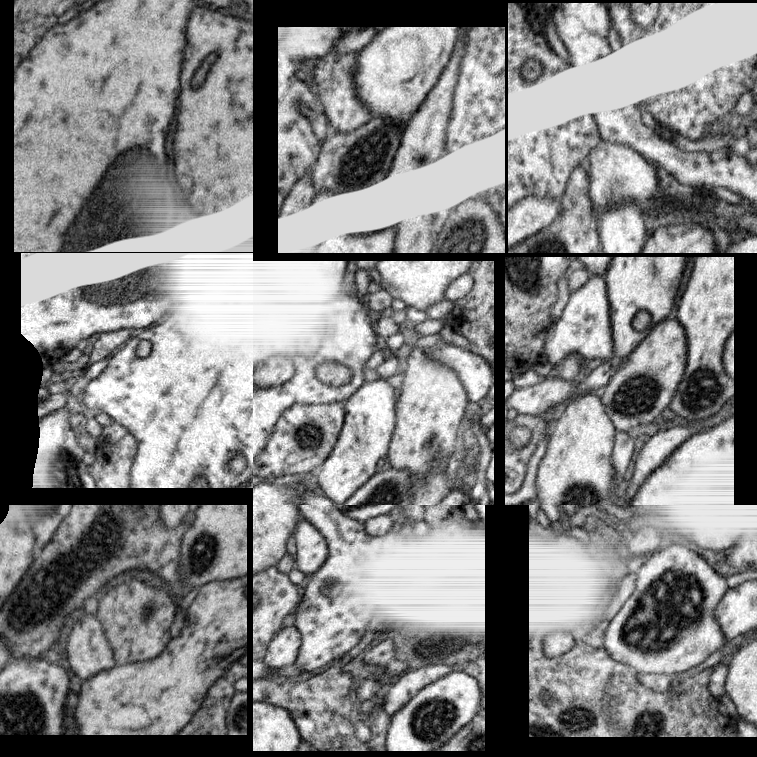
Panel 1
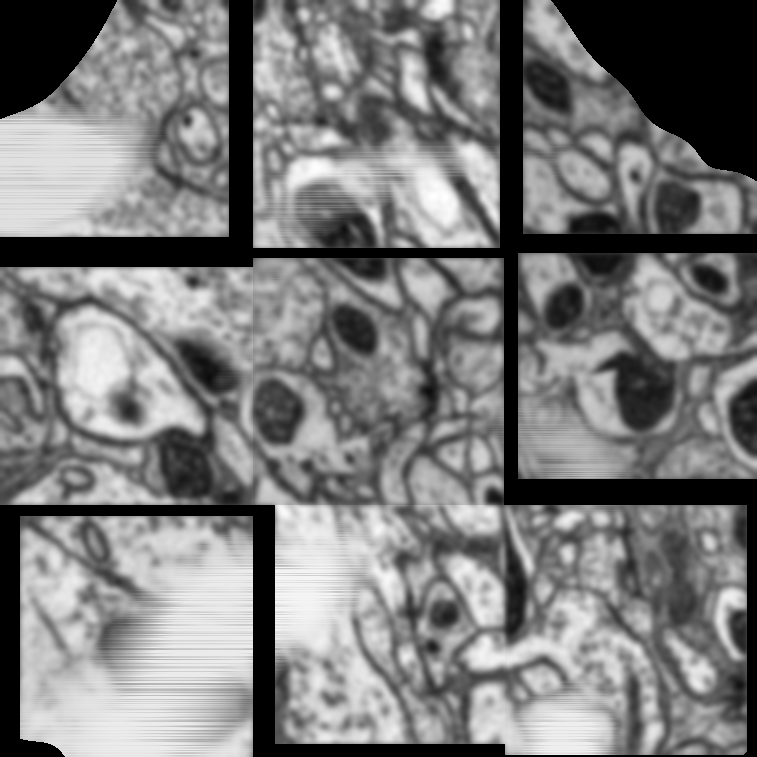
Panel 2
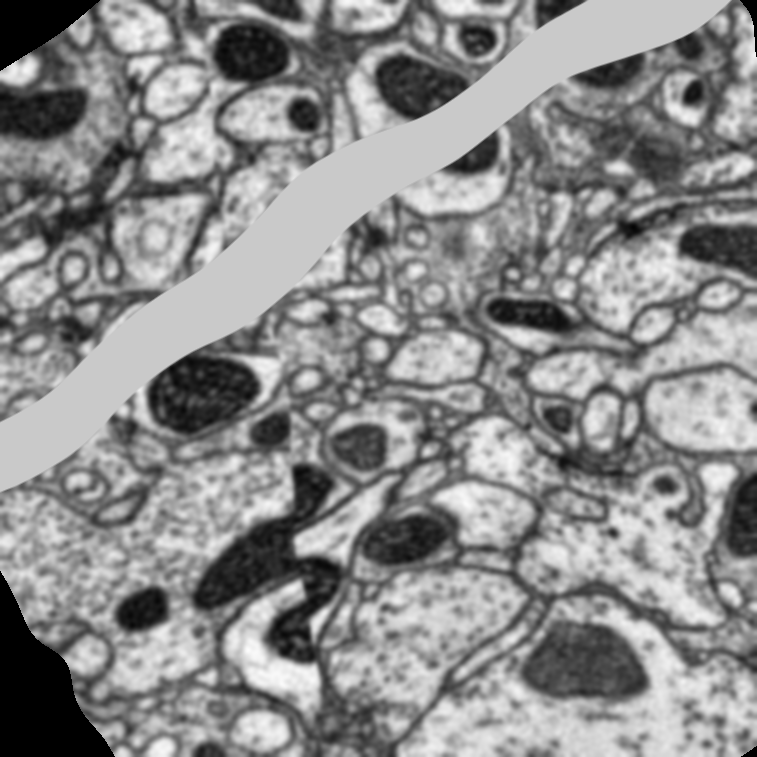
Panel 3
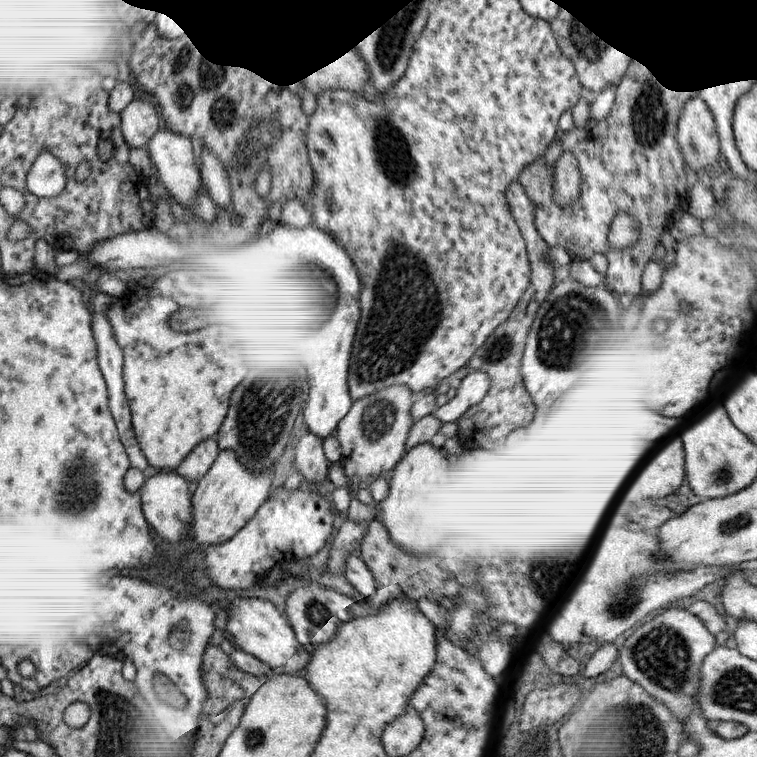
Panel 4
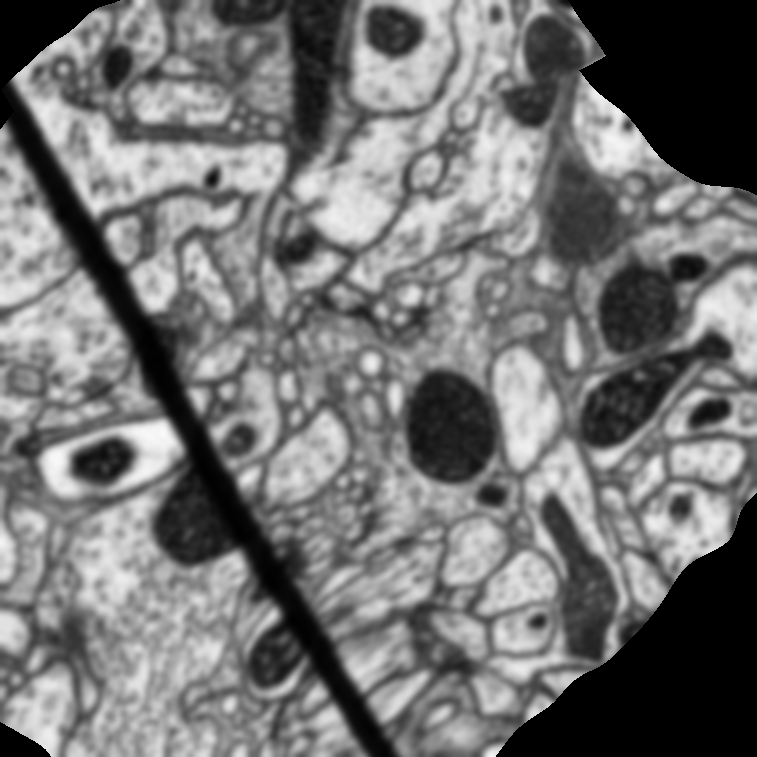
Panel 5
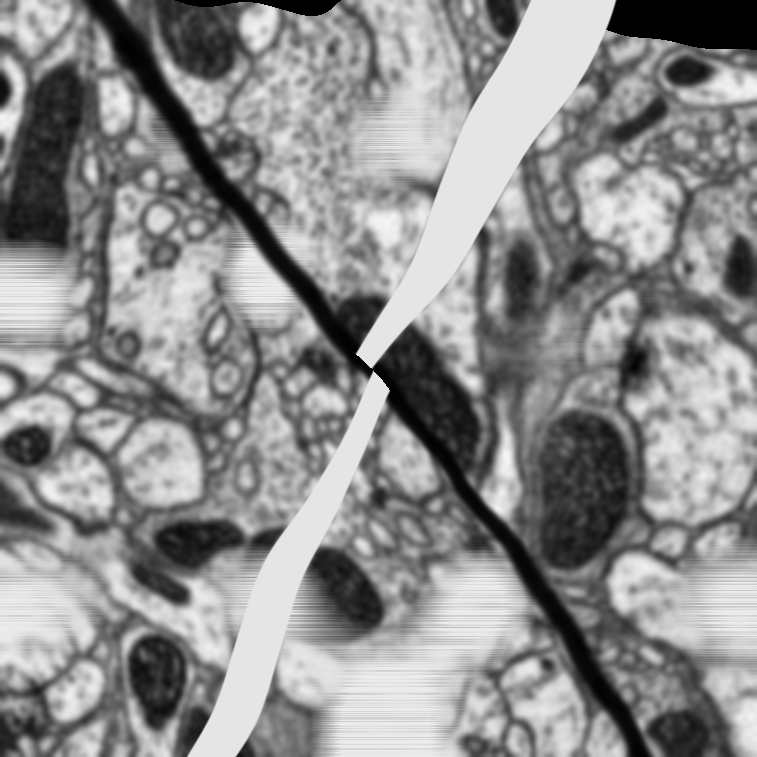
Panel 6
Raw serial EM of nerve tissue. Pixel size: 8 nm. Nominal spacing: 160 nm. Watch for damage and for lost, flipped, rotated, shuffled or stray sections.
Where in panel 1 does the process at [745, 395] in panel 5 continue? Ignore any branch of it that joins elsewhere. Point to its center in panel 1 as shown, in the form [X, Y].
[671, 622]

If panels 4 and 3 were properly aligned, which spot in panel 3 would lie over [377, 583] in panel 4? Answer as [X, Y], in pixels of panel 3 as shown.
[510, 373]

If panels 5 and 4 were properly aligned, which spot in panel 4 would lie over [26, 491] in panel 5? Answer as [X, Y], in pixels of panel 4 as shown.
[265, 228]

